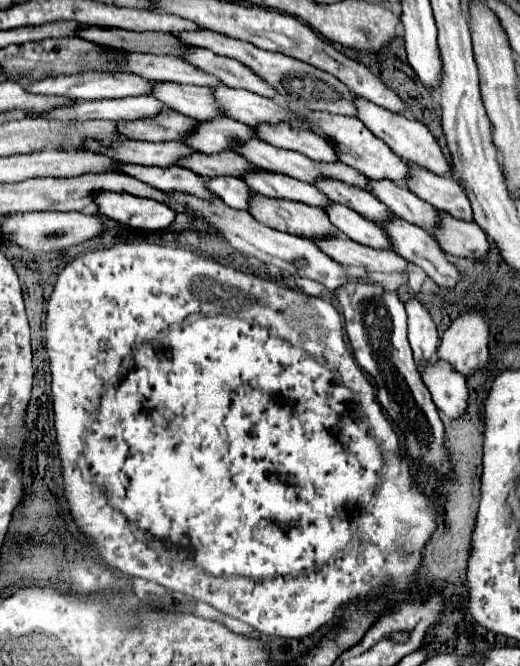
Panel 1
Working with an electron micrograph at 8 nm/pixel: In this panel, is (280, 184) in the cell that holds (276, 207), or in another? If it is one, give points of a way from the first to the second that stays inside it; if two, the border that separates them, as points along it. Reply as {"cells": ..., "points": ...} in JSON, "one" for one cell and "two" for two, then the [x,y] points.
{"cells":"two","points":[[252,193],[258,192],[269,198],[284,198],[295,202],[304,202],[306,205],[324,209]]}

